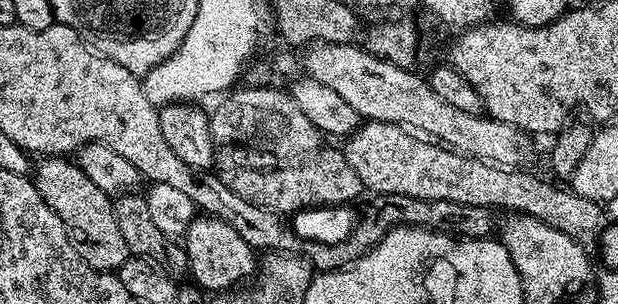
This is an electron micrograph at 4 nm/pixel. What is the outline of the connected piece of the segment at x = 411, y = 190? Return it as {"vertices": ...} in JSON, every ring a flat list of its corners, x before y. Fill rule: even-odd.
{"vertices":[[371,120,362,123,360,128,344,141,343,157,346,165,357,175,357,179,364,181,364,187,369,192,371,190,381,196,406,196,425,200,425,146,428,141,397,124]]}

